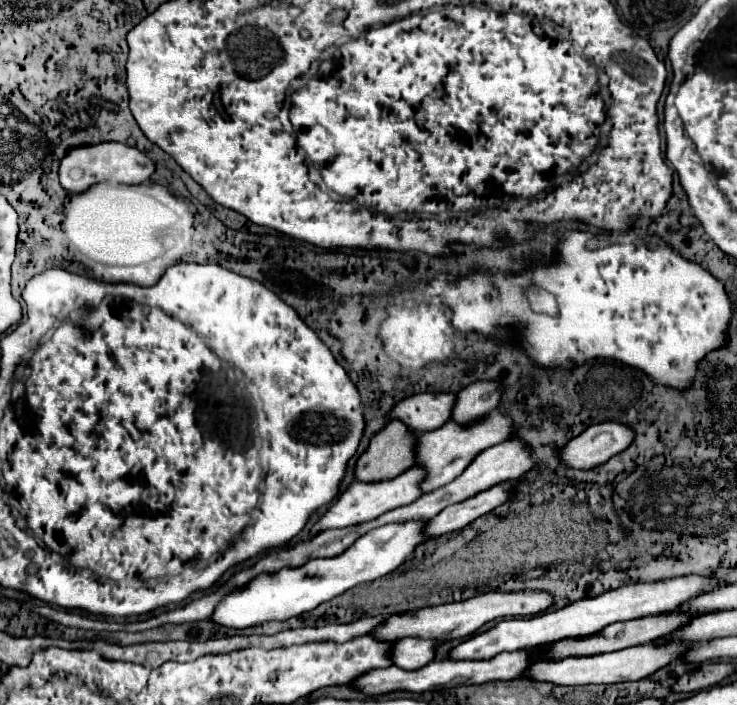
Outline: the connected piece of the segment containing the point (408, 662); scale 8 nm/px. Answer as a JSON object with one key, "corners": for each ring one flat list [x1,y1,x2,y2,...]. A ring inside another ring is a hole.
{"corners":[[400,638,390,646,390,660,398,668,416,670,434,658,434,646,430,638]]}

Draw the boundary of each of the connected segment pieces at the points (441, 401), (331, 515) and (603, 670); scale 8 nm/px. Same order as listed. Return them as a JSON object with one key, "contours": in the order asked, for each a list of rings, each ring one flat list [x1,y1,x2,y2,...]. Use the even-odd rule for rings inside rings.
{"contours":[[[424,392,398,402,390,418,402,416,402,420,414,424,418,432,430,432,450,420,454,404,456,394,452,392]],[[412,466,406,472,402,472,396,478,390,480,380,480,380,482,354,482,346,492,342,492,338,496,338,500,332,504,332,508,328,512,324,512,324,516,320,518,320,522,310,530,308,538,314,536,316,532,320,532,322,528,344,528,344,526,354,526,366,520,374,520,374,516,380,516,382,512,394,510,398,506,410,504,414,500,418,500,422,496,420,484,426,480,426,470,422,466]],[[644,644,632,646,616,652,604,652,594,656,580,656,580,658,564,658,558,662,534,662,532,668,524,672,528,680,544,680,558,686,578,686,578,684,614,684,614,682,628,682,640,680,644,676,654,674,662,666,674,662,674,652,682,652,682,648,690,648,690,644]]]}

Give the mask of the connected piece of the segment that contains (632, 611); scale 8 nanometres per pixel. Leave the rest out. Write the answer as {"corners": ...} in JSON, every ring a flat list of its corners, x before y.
{"corners":[[684,576,682,580,666,580,666,584,626,584,618,590,608,590,596,598,584,598,576,600,562,610,554,612,544,612,532,618,510,618,498,622,494,628,476,634,456,648,450,650,448,658,450,660,490,660,498,656,500,652,514,652,520,648,532,648,538,644,548,644,552,640,562,640,562,638,578,638,578,636,590,636,604,626,612,622,622,622,622,620,634,620,642,616,656,616,664,612,672,612,682,604,682,600,690,600,698,596,698,592,706,592,706,586,716,584,710,578,700,578,700,576]]}

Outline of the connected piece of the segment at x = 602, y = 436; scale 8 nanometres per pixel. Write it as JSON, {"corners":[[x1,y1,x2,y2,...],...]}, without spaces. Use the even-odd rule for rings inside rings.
{"corners":[[620,422,594,424,582,436,576,436,562,450,564,464,570,468,592,468,592,464,606,462,610,456,622,452,636,438,634,430]]}

